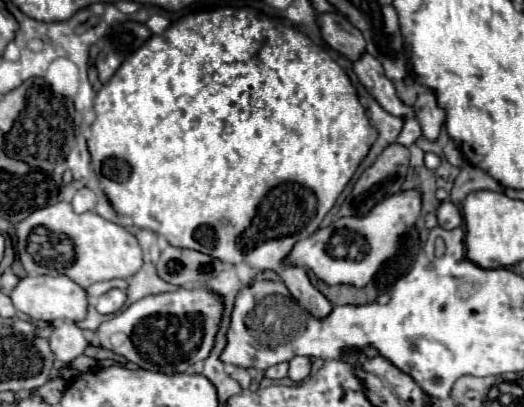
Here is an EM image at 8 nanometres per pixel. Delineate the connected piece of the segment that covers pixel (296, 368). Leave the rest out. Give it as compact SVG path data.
M294 357L290 361L290 371L288 371L288 377L292 381L302 381L306 379L310 373L310 357Z

